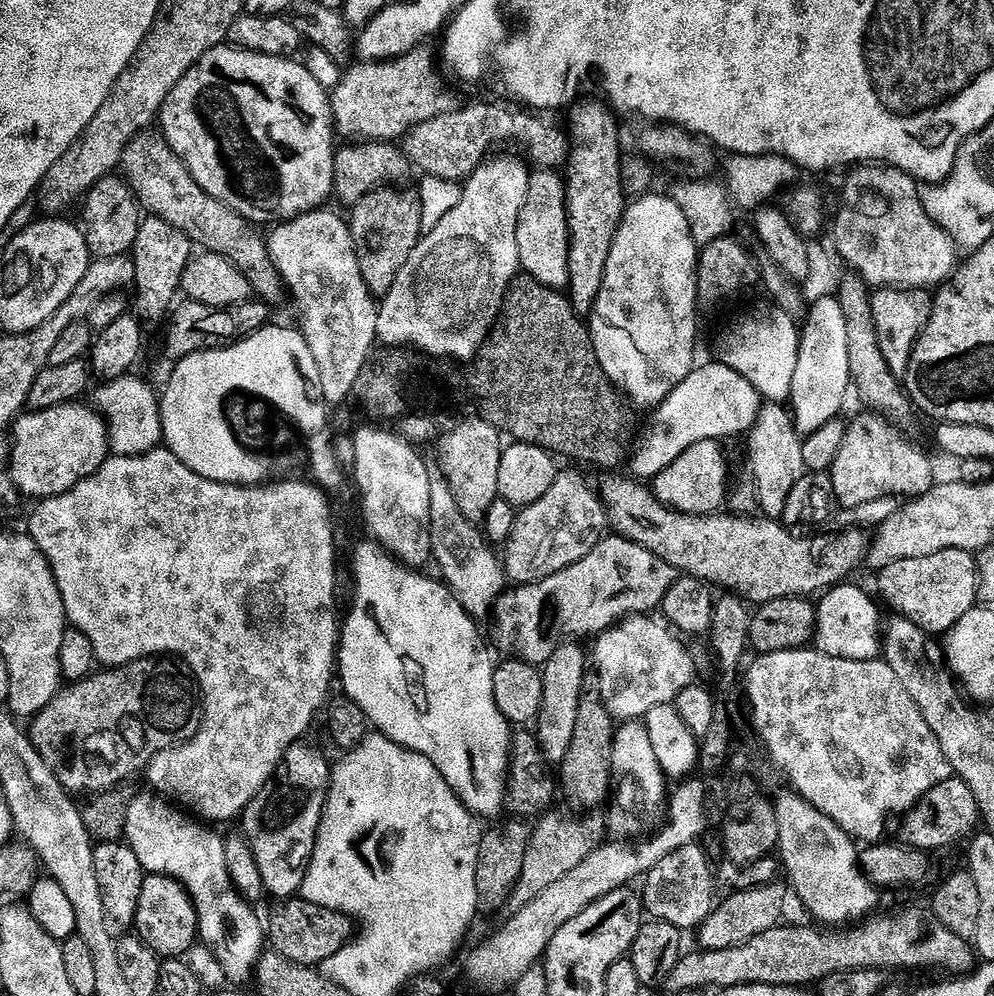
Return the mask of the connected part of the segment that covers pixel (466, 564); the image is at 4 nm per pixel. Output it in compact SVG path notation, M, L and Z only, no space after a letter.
M433 490L430 494L430 542L432 560L440 567L439 575L443 583L458 598L458 602L477 621L483 622L488 615L493 615L501 596L506 591L506 573L501 557L496 556L493 545L480 532L475 523L458 510L458 502L449 490Z

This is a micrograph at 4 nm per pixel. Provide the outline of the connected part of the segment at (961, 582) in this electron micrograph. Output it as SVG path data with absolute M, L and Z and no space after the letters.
M942 550L938 554L930 554L930 558L906 558L906 562L894 562L894 566L886 566L885 568L879 569L878 576L880 576L880 592L884 595L885 602L893 608L891 611L895 615L904 616L910 622L914 622L925 634L932 634L932 632L947 634L970 609L977 607L978 604L978 569L976 567L976 556L970 552L963 552L962 550Z

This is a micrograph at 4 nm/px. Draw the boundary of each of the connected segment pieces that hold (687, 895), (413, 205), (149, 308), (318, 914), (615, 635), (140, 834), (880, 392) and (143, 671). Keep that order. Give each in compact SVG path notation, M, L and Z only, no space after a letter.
M699 843L682 846L674 854L666 854L658 866L654 866L643 877L642 899L645 913L651 919L670 922L670 926L681 930L699 929L704 919L716 909L716 876L712 873L712 864Z
M385 186L378 192L366 194L362 202L350 209L350 227L354 238L354 250L358 254L358 270L362 270L362 278L371 290L373 297L382 298L394 286L394 278L398 278L398 270L406 266L410 254L414 254L417 242L422 235L422 210L420 197L415 191L395 192L396 188Z
M149 215L141 219L138 238L130 253L132 265L136 267L134 288L135 291L140 291L138 312L141 317L149 316L150 319L156 320L159 316L169 315L170 309L177 303L176 292L178 296L184 272L194 259L192 248L194 249L193 240L182 230L178 230L178 226L170 226L170 222L166 222L161 216Z
M289 898L279 907L272 916L272 928L270 924L270 944L275 951L294 962L323 966L326 958L334 958L334 954L347 948L354 939L353 917L344 912L335 912L303 898Z
M648 614L629 616L594 640L594 672L600 675L599 691L608 712L620 722L640 720L654 706L673 703L676 695L697 679L696 664L680 645L681 637L667 623L652 619L656 618Z
M145 790L126 804L126 826L123 839L138 854L145 873L174 878L188 891L196 904L200 919L199 939L212 947L224 972L232 980L253 975L256 963L266 948L266 928L260 925L256 912L236 891L226 862L225 837L211 832L211 827L188 820L189 813L173 806L159 794Z
M855 274L845 275L838 297L846 316L851 383L854 385L855 391L860 391L861 398L868 403L867 407L877 414L892 414L888 412L900 412L904 407L909 407L910 401L901 383L886 366L886 360L882 358L882 348L878 346L869 285Z
M149 658L135 660L122 668L97 671L57 692L52 701L32 717L30 739L60 785L73 797L81 798L119 789L119 784L126 783L135 772L143 773L158 754L193 740L200 733L203 721L202 696L187 667L172 658Z

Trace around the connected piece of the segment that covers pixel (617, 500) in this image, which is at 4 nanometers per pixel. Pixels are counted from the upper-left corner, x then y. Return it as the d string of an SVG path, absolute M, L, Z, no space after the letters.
M608 474L604 477L602 499L608 509L608 523L617 536L624 536L638 546L646 546L658 558L670 562L677 573L703 580L709 586L721 584L724 590L735 594L752 606L774 602L778 598L812 598L837 584L845 583L848 576L860 563L865 563L870 552L870 536L860 526L845 527L845 532L828 532L825 536L796 536L793 529L785 528L779 519L759 518L751 520L748 516L691 516L667 508L654 495L647 483L635 478L623 480L620 474Z

